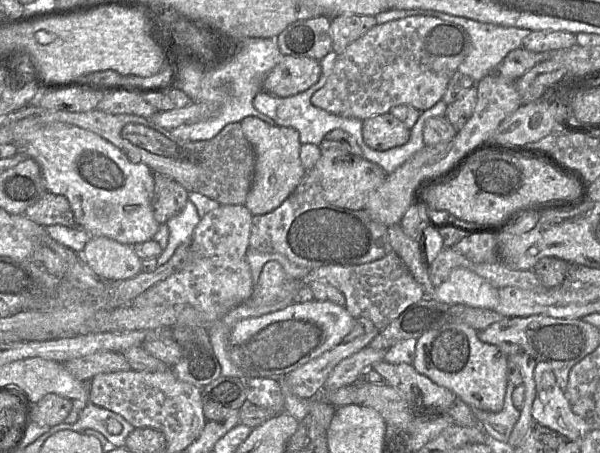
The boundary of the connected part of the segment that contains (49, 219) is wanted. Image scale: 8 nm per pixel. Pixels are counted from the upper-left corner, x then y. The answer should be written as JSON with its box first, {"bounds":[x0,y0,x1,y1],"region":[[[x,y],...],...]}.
{"bounds":[24,192,78,227],"region":[[[47,192],[24,213],[29,219],[42,226],[64,225],[78,227],[66,197]]]}

